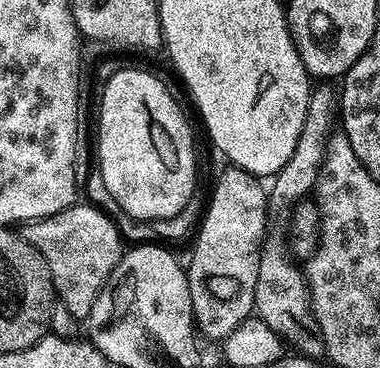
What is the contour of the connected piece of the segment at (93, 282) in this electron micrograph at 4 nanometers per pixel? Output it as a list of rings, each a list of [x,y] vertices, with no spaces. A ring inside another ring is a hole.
[[[81,206],[68,207],[46,219],[35,219],[24,224],[19,234],[43,253],[60,306],[67,308],[77,320],[85,321],[109,271],[121,260],[123,246],[116,225],[99,208]]]

